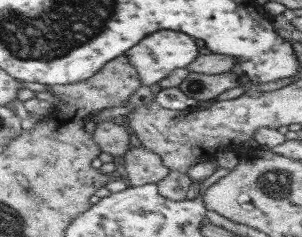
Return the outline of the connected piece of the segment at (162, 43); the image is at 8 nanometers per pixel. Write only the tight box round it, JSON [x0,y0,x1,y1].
[126,30,200,85]

